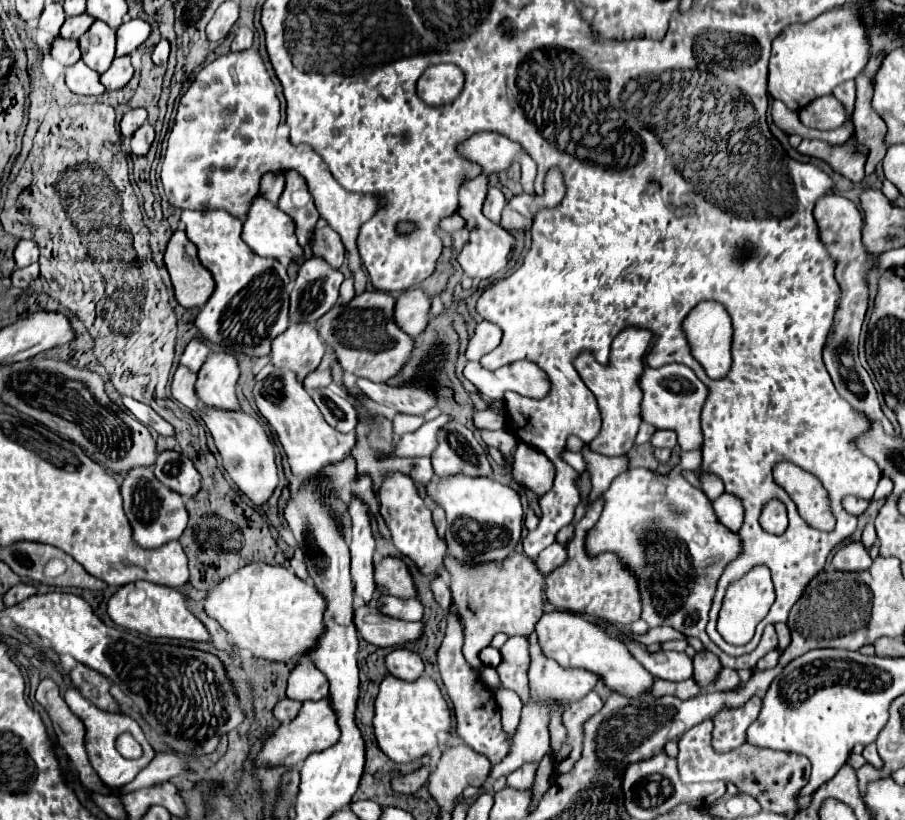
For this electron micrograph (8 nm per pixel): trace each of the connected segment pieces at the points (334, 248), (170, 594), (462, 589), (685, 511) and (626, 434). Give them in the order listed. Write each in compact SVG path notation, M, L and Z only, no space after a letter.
M324 226L322 230L316 230L314 234L316 236L312 240L312 254L328 262L332 268L340 268L346 260L346 250L340 242L340 236L330 226Z
M132 582L120 586L118 592L108 602L108 616L114 624L136 630L150 638L176 638L176 640L192 640L192 642L210 642L210 634L204 624L192 616L184 606L184 596L168 586L158 586L150 582Z
M514 554L500 566L482 564L468 568L458 560L446 556L446 570L450 574L452 610L458 614L464 630L464 658L476 670L482 668L478 652L490 644L494 634L506 632L510 636L530 636L534 632L536 622L542 616L544 574L536 570L536 562L532 558Z
M628 470L628 472L624 472L624 476L612 480L610 488L600 496L600 500L604 502L604 510L602 510L600 520L596 522L596 526L588 534L586 550L592 556L600 554L600 552L612 552L618 556L622 566L626 566L632 574L636 574L638 590L642 596L642 616L640 618L650 628L672 626L674 630L678 630L686 636L700 638L704 648L714 652L720 658L722 666L732 668L732 670L740 670L740 668L754 670L756 662L766 652L776 648L778 640L774 636L774 626L766 626L758 648L752 654L746 654L742 658L730 658L722 650L714 650L716 648L714 642L710 642L710 638L706 636L708 610L712 606L714 586L722 574L722 566L726 566L726 562L730 562L732 558L738 556L740 542L738 542L736 532L726 530L718 522L718 518L712 510L712 502L706 498L706 494L700 488L690 486L678 470L668 472L668 474L650 472L650 470Z
M626 328L626 332L620 332L620 336L616 336L616 340L612 342L608 366L599 364L593 354L586 350L574 358L574 368L578 370L580 378L590 388L590 392L596 396L598 408L602 414L602 430L592 440L592 450L598 454L604 454L604 456L626 454L634 444L634 436L636 436L638 426L642 422L640 420L640 394L642 394L642 390L638 388L638 378L644 370L642 356L648 350L650 340L652 340L652 334L648 330Z

